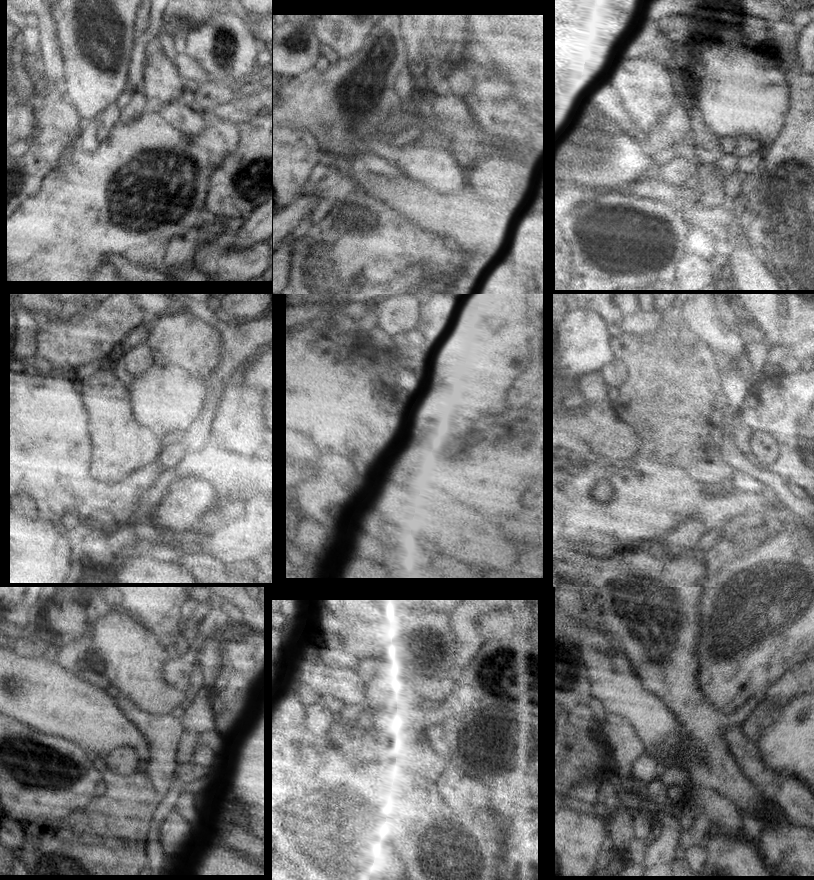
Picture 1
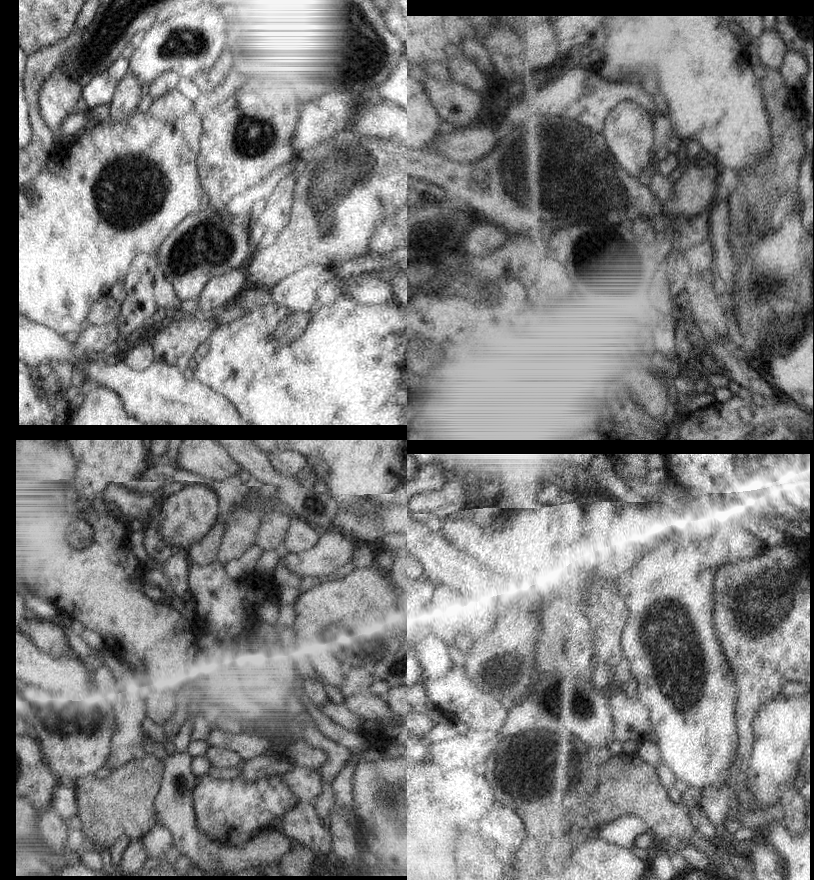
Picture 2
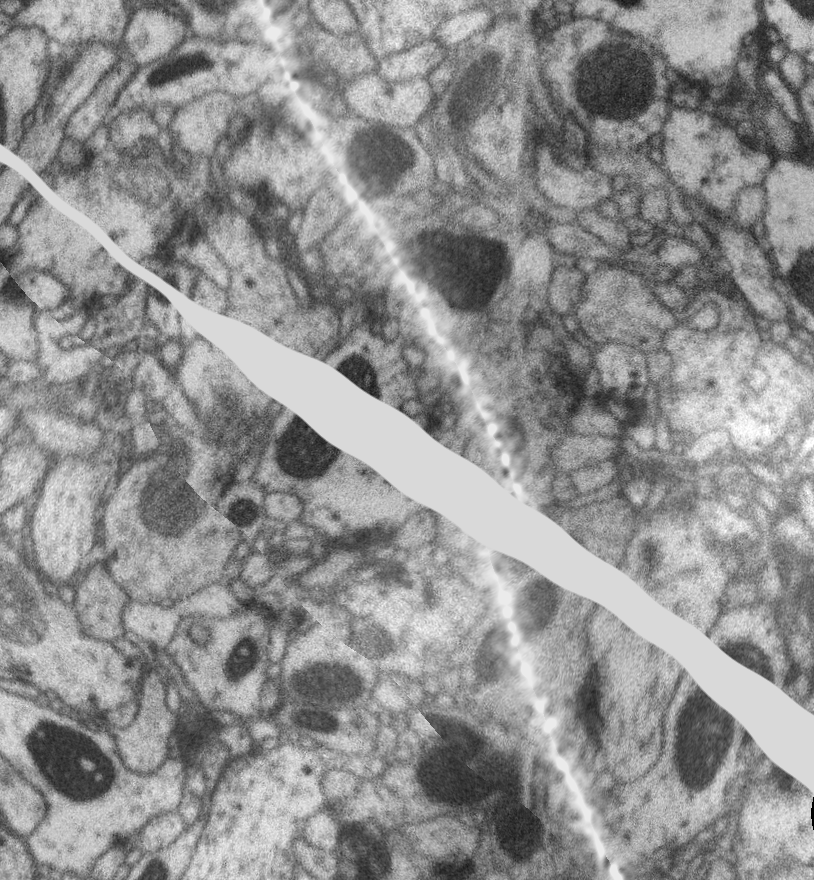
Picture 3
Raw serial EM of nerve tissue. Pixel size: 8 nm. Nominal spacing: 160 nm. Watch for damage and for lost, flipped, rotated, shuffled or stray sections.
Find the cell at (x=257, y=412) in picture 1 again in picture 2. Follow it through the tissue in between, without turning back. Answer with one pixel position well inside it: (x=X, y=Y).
(x=196, y=454)

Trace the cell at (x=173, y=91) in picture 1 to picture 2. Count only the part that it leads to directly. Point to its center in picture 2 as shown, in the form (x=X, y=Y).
(x=126, y=98)

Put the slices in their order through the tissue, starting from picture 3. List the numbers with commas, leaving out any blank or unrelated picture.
3, 2, 1

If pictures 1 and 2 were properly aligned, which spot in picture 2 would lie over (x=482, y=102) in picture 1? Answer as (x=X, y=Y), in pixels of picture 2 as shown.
(x=473, y=82)

